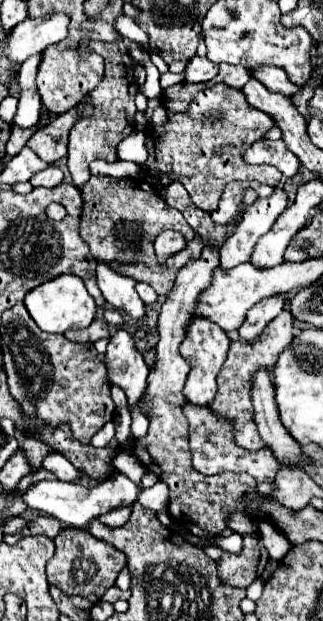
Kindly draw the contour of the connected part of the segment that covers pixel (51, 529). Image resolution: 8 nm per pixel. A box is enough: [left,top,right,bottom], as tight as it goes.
[25,517,63,539]

